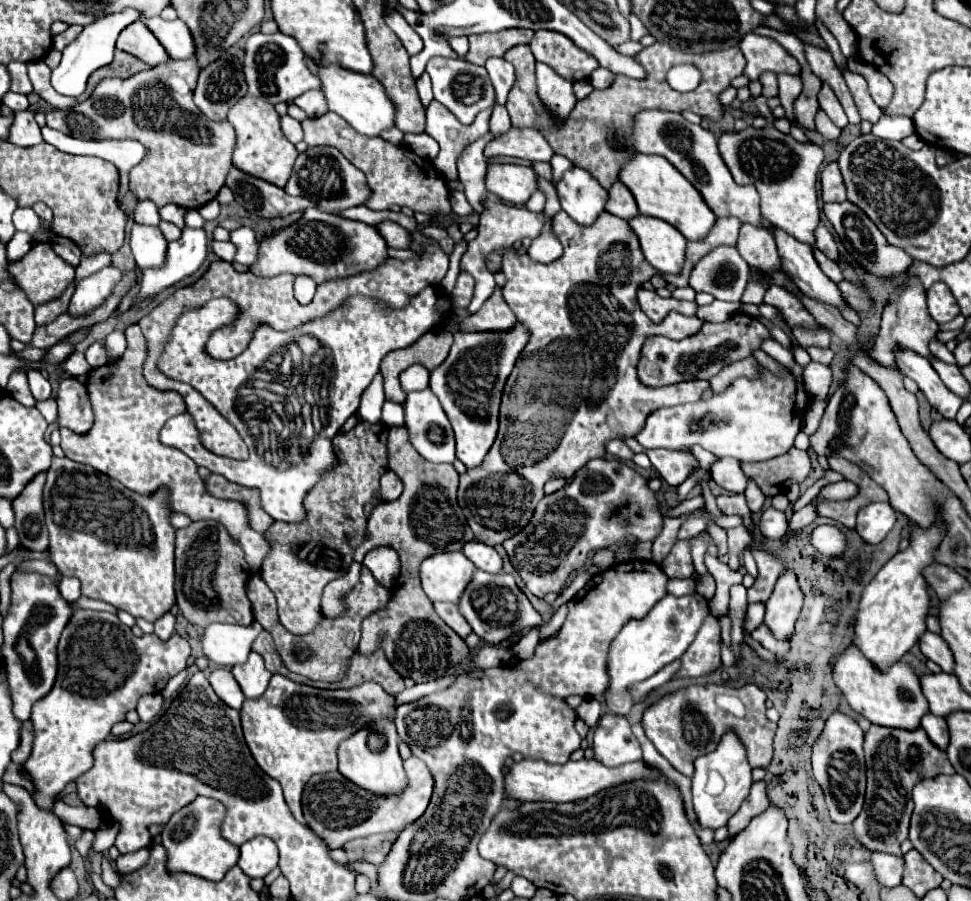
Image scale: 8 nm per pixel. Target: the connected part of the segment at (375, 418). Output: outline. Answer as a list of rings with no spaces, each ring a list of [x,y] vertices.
[[[377,374],[375,380],[371,382],[371,386],[365,390],[363,398],[361,398],[361,406],[359,406],[359,418],[365,422],[379,422],[381,420],[381,406],[385,402],[385,394],[383,394],[383,376]]]

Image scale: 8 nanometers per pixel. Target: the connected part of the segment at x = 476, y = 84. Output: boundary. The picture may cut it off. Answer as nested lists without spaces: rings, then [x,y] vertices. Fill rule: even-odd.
[[[431,58],[427,62],[427,74],[433,82],[435,100],[451,110],[451,114],[455,114],[455,118],[465,126],[469,126],[481,110],[495,104],[495,90],[491,86],[487,70],[463,58]]]

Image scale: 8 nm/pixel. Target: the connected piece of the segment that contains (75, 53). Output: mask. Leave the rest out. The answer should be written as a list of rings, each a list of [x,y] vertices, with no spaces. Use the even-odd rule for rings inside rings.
[[[127,8],[127,10],[113,12],[113,14],[109,14],[109,16],[103,16],[103,18],[95,20],[95,22],[87,24],[87,26],[83,28],[83,32],[63,50],[61,64],[51,72],[51,84],[53,84],[53,88],[55,88],[59,94],[63,94],[63,96],[73,96],[73,98],[81,96],[81,94],[85,92],[87,78],[89,78],[95,70],[99,70],[99,68],[103,68],[103,66],[107,66],[107,64],[113,62],[115,40],[117,40],[117,36],[119,36],[119,32],[121,32],[123,28],[127,28],[129,24],[133,24],[135,20],[141,20],[141,16],[143,16],[143,14],[141,14],[139,10]]]

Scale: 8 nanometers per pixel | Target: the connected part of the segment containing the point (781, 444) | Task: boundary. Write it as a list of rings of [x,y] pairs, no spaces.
[[[795,362],[793,366],[781,366],[779,374],[775,374],[757,364],[757,370],[759,376],[737,378],[723,394],[713,394],[711,398],[699,400],[695,404],[655,410],[649,414],[639,434],[635,434],[635,440],[645,448],[671,450],[699,444],[719,458],[731,456],[741,462],[771,460],[785,454],[801,430],[803,412],[809,404],[803,384],[803,366]]]

